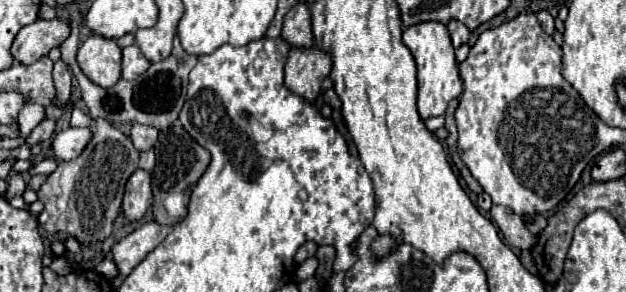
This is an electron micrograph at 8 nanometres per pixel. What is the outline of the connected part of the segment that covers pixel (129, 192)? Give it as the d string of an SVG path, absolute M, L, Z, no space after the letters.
M134 171L134 175L126 183L122 213L130 221L138 221L144 217L146 209L152 203L152 187L150 187L150 173L148 171Z

